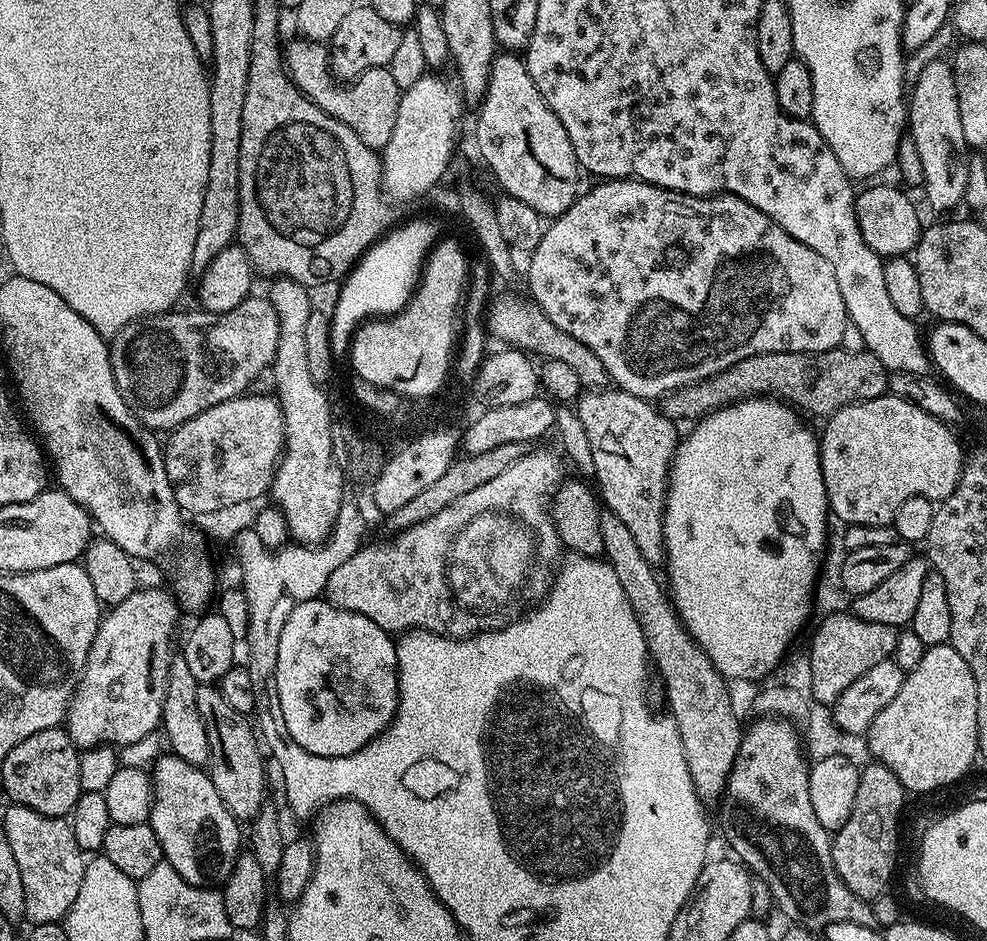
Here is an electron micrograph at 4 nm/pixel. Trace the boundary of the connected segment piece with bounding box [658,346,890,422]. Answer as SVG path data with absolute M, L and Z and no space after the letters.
M848 346L825 352L767 352L734 362L726 370L659 397L660 413L667 420L695 422L727 404L749 398L779 398L801 413L827 418L851 404L866 402L888 392L887 368L867 350L851 352Z

